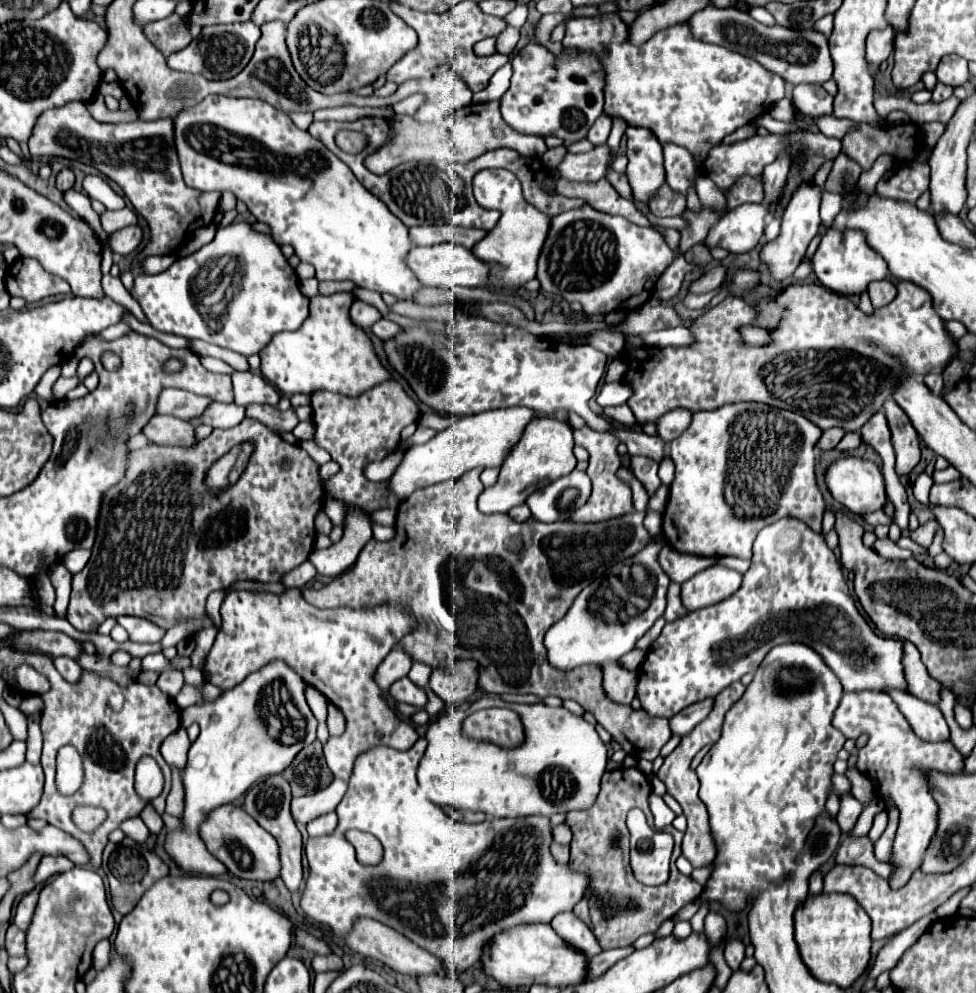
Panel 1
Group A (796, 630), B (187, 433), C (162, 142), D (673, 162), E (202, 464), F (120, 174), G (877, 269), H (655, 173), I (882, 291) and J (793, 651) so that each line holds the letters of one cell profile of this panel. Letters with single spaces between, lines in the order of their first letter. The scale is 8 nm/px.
A
B
C F
D
E
G
H
I
J

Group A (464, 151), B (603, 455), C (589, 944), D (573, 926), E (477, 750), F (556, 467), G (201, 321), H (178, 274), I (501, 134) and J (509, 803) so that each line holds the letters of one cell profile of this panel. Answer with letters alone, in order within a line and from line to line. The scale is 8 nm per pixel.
A I
B
C D
E J
F
G H

